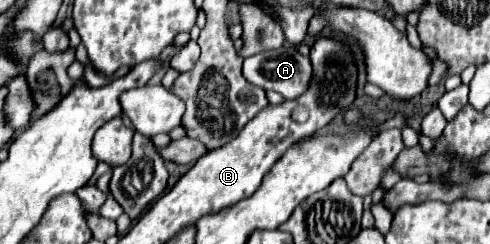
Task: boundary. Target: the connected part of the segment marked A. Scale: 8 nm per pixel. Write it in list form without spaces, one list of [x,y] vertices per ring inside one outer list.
[[[282,46],[246,58],[242,74],[254,86],[274,90],[284,98],[298,98],[308,88],[312,66],[294,46]]]

